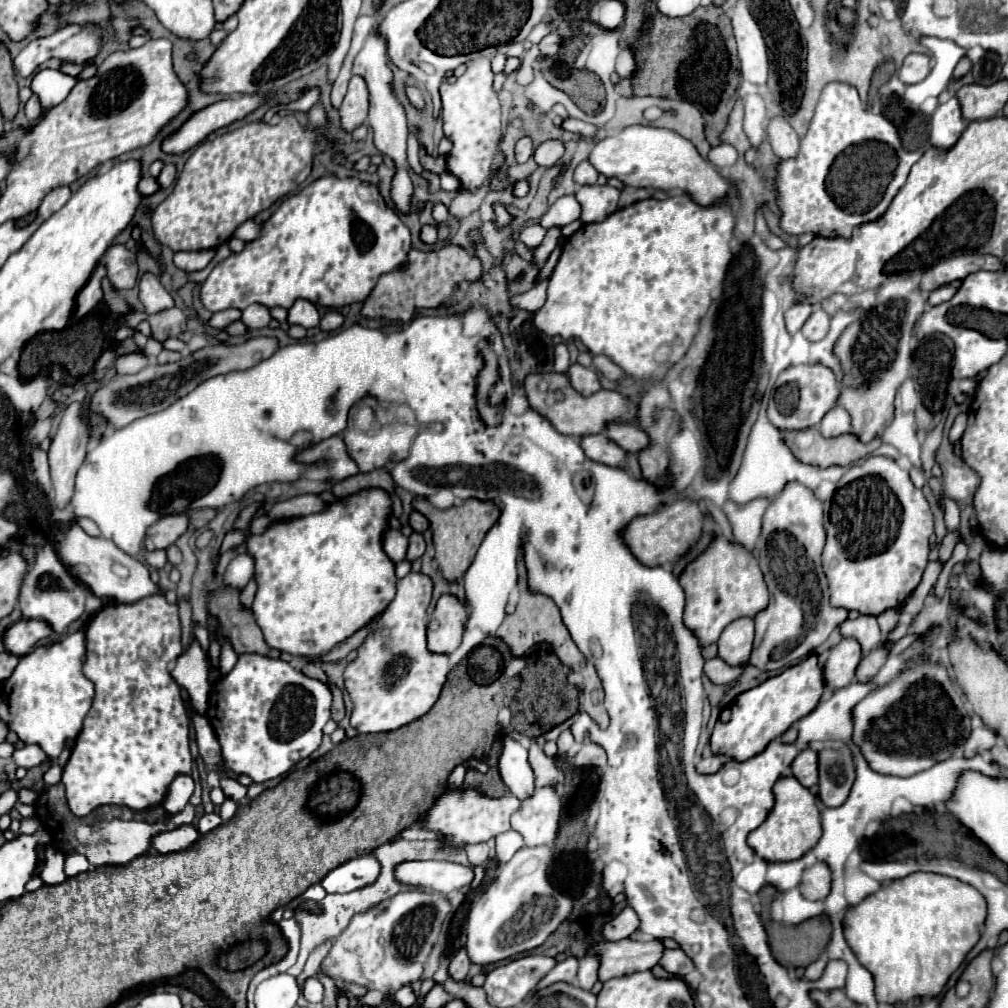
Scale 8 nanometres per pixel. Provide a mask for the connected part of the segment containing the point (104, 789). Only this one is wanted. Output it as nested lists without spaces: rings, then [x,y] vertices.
[[[163,595],[143,597],[143,599],[135,601],[135,603],[107,605],[97,615],[93,615],[93,619],[89,621],[89,625],[85,629],[85,639],[87,639],[87,659],[85,659],[85,665],[83,665],[83,673],[95,685],[95,699],[93,699],[91,711],[87,713],[85,721],[83,721],[83,729],[81,729],[81,733],[75,739],[71,757],[69,757],[67,765],[63,767],[63,779],[61,781],[65,785],[67,805],[69,805],[71,813],[77,817],[89,815],[99,805],[125,805],[125,807],[129,807],[133,811],[143,811],[143,809],[155,807],[155,805],[163,803],[163,799],[167,797],[171,781],[177,775],[191,775],[191,767],[193,767],[193,757],[191,757],[191,751],[189,751],[189,715],[187,715],[185,703],[181,699],[181,689],[179,689],[179,685],[171,677],[171,667],[175,663],[175,657],[183,651],[177,605],[167,603],[167,599]]]

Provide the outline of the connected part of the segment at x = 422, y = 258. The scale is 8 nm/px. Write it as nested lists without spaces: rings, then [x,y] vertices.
[[[445,243],[439,249],[431,251],[417,251],[411,249],[407,255],[407,263],[399,267],[399,271],[391,271],[387,275],[379,277],[379,283],[367,297],[361,315],[369,317],[369,305],[387,319],[399,319],[399,321],[411,321],[417,309],[437,309],[451,305],[453,291],[461,285],[461,281],[475,281],[483,275],[483,265],[477,255],[469,255],[463,247]]]

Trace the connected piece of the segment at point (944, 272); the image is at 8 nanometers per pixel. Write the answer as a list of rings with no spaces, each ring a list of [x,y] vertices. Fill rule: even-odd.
[[[959,255],[959,257],[945,259],[945,261],[937,263],[935,267],[931,267],[929,271],[925,271],[925,275],[921,277],[921,289],[931,293],[943,285],[961,281],[967,275],[981,271],[981,269],[997,271],[997,269],[1001,269],[1001,261],[993,255]]]

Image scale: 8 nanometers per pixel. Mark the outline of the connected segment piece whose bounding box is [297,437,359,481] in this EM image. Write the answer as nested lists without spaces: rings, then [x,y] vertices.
[[[331,437],[327,441],[321,441],[319,445],[313,445],[305,451],[301,451],[297,455],[297,461],[303,461],[303,463],[323,461],[323,463],[327,463],[331,469],[333,481],[341,481],[341,479],[347,479],[347,477],[353,477],[359,473],[359,467],[349,457],[347,447],[341,437]]]

